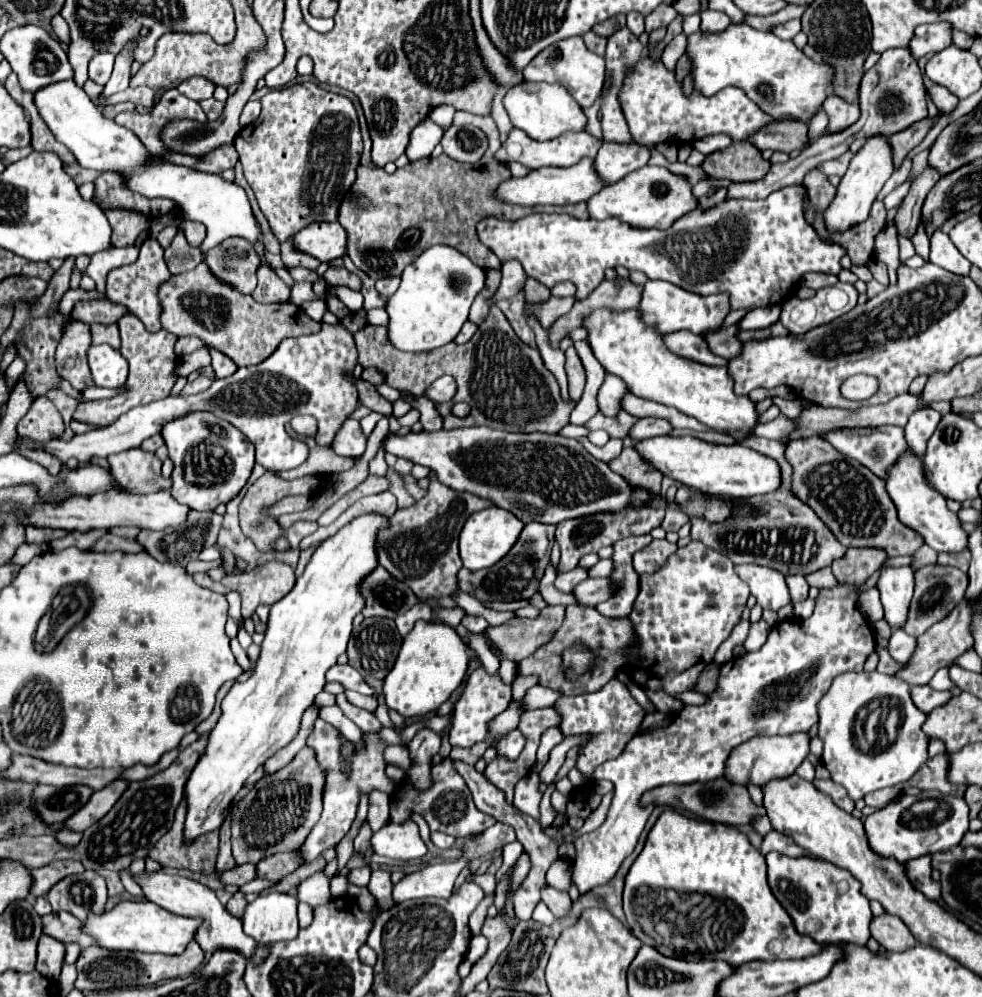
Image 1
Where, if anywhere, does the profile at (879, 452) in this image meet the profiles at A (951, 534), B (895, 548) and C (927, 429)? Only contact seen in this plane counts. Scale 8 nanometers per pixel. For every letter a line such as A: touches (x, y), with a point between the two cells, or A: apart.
A: touches (893, 464)
B: touches (861, 464)
C: touches (905, 438)

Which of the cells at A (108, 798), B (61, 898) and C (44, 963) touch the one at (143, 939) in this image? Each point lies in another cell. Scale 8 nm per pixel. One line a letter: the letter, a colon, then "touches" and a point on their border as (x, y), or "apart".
A: apart
B: touches (93, 912)
C: apart

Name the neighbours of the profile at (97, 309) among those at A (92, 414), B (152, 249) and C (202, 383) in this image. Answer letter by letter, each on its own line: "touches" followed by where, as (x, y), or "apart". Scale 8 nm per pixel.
A: touches (121, 316)
B: touches (118, 303)
C: apart

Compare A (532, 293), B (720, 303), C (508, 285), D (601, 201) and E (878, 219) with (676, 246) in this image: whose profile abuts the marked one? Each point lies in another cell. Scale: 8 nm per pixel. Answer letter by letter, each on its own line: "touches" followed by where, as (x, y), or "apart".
A: touches (538, 281)
B: touches (693, 291)
C: touches (519, 263)
D: touches (643, 228)
E: touches (841, 245)

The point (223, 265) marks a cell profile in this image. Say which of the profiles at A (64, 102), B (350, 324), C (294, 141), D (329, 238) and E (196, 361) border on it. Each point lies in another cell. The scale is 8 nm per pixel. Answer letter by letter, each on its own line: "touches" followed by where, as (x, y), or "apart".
A: touches (230, 237)
B: apart
C: apart
D: apart
E: apart

